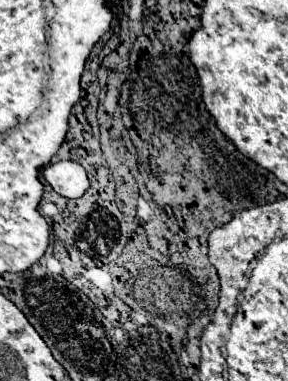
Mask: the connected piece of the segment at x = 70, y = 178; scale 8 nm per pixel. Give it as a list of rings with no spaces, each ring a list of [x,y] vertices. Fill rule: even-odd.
[[[76,161],[50,163],[48,167],[44,167],[44,177],[52,185],[52,189],[66,199],[78,199],[90,187],[86,169]]]

